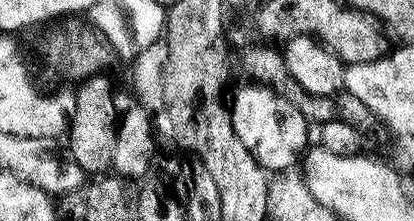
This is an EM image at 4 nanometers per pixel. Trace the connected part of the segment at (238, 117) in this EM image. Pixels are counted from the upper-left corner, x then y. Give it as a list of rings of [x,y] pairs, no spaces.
[[[252,83],[246,86],[246,89],[239,90],[237,98],[231,101],[235,135],[261,167],[270,169],[277,175],[284,174],[292,170],[289,168],[296,161],[297,165],[310,148],[311,125],[305,120],[304,115],[280,93]]]

